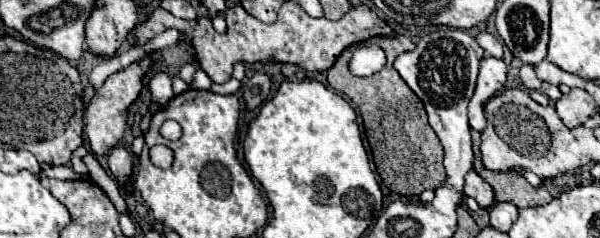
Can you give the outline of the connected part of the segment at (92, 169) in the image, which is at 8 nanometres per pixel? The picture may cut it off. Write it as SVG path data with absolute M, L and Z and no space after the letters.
M92 152L86 154L84 164L88 166L88 172L90 172L92 180L106 192L106 196L110 198L110 202L114 204L114 208L116 208L120 214L122 214L122 212L128 212L128 206L126 206L126 202L124 202L124 198L122 198L122 194L120 194L120 190L118 190L118 184L102 170L102 166L98 164L98 160L96 160L96 156L94 156Z

